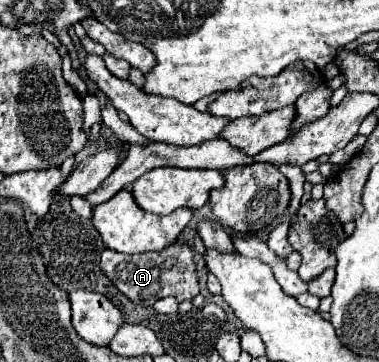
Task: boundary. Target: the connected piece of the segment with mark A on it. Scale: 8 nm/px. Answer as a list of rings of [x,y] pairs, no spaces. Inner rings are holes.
[[[172,243],[158,253],[142,253],[142,255],[124,255],[118,251],[106,249],[100,259],[100,269],[104,275],[136,305],[152,307],[162,297],[176,297],[178,301],[194,299],[200,293],[194,253],[186,243]]]

